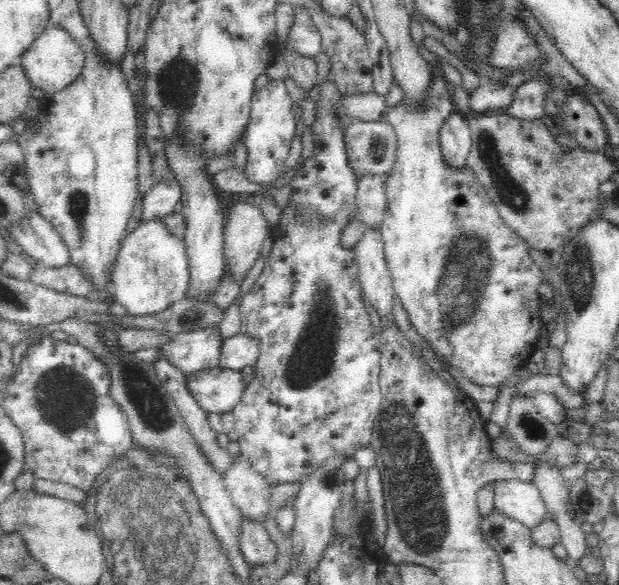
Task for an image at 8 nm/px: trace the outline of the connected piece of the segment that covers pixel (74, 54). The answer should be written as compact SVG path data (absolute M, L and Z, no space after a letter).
M49 22L46 29L28 46L21 57L21 67L34 88L43 89L47 95L56 93L70 85L80 75L84 63L84 52L76 40L60 26Z

